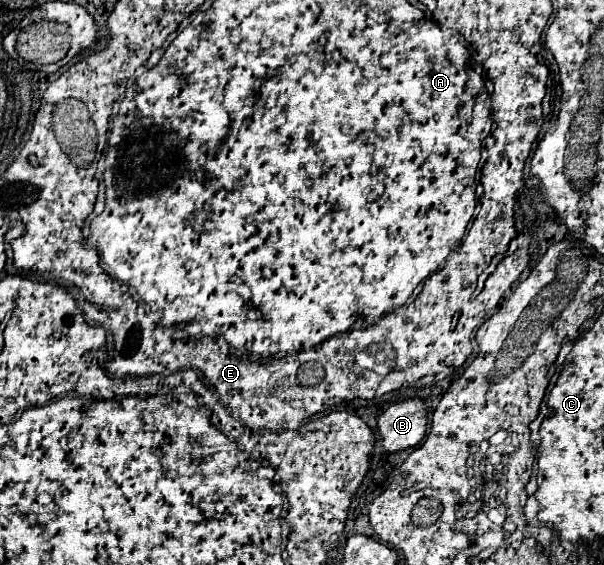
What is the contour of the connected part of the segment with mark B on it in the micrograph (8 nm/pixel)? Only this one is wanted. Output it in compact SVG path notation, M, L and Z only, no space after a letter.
M418 398L392 404L378 418L378 434L386 452L418 446L426 434L426 404Z

